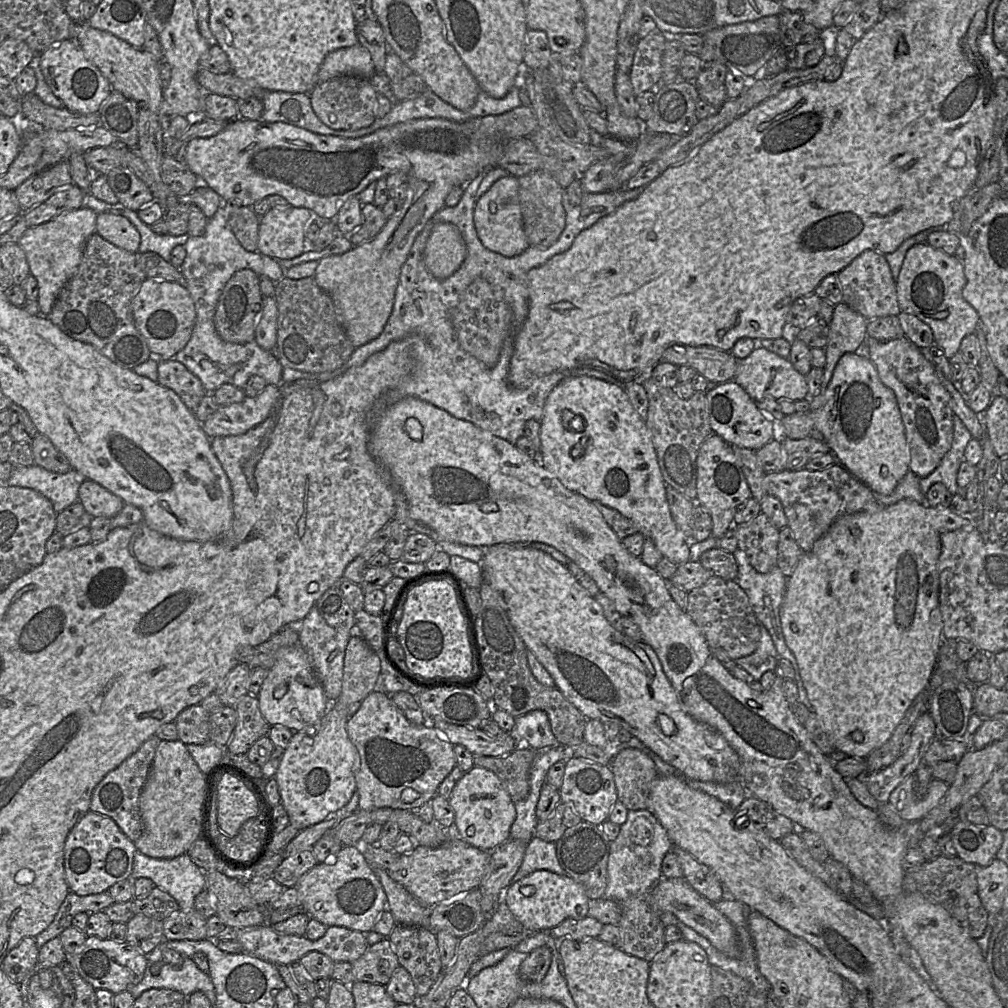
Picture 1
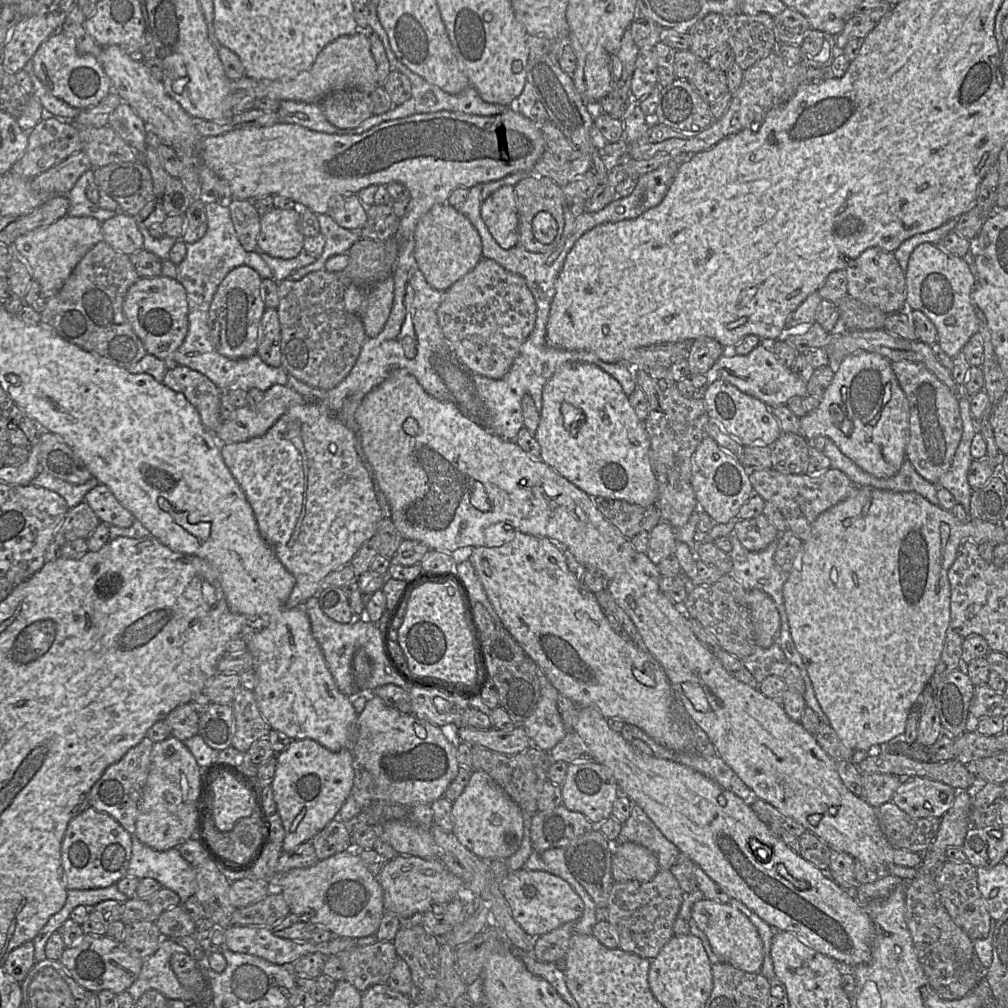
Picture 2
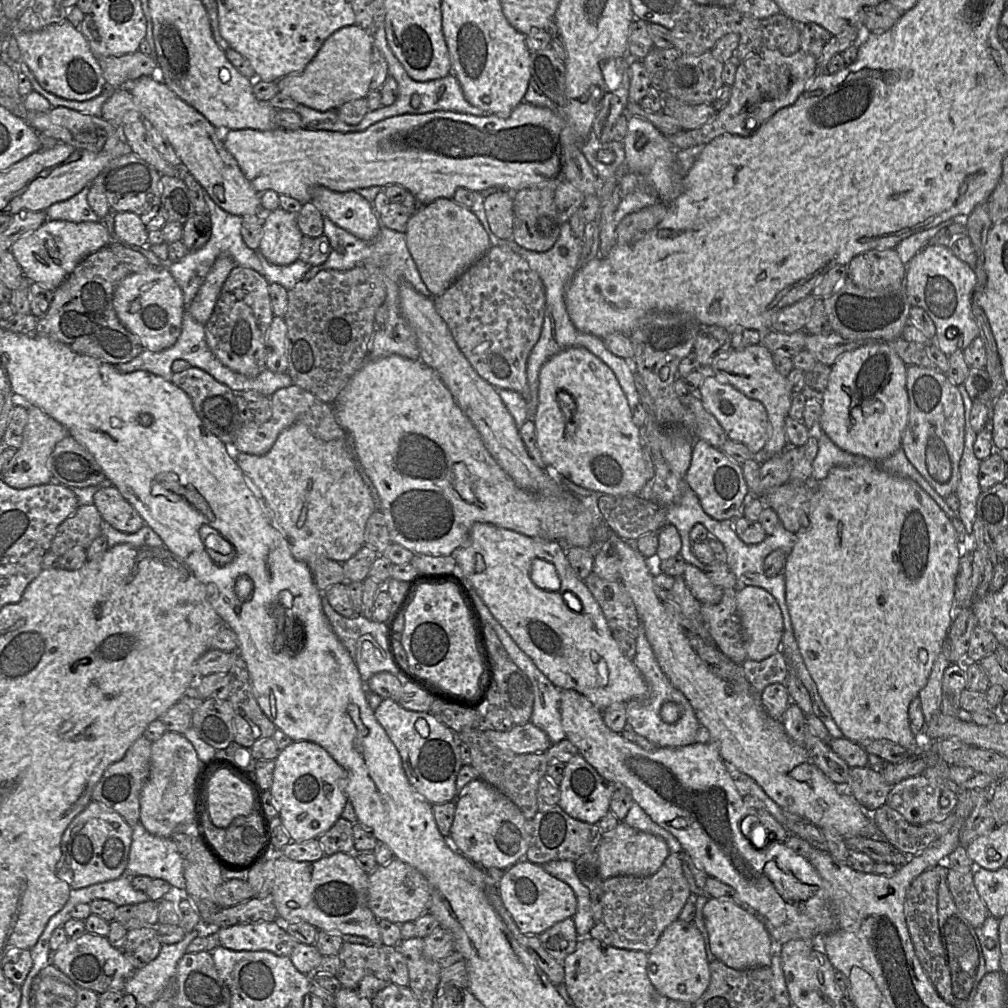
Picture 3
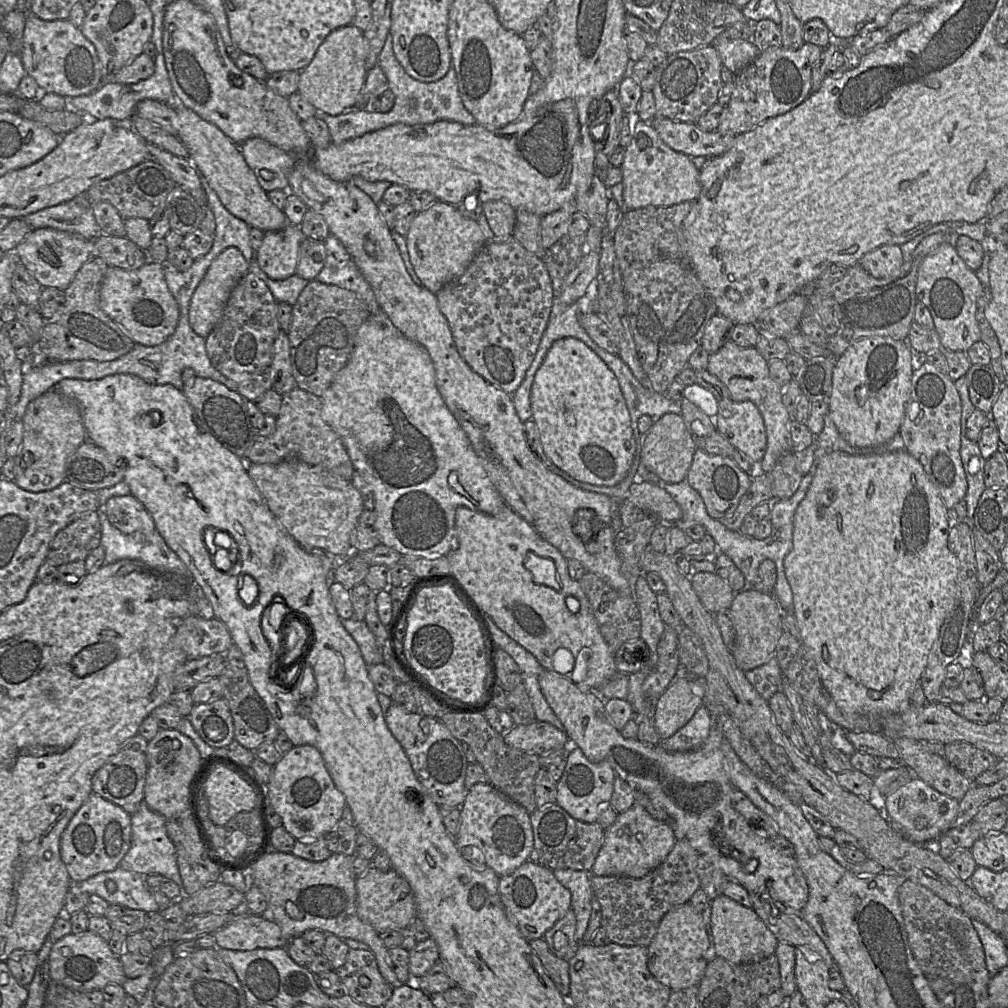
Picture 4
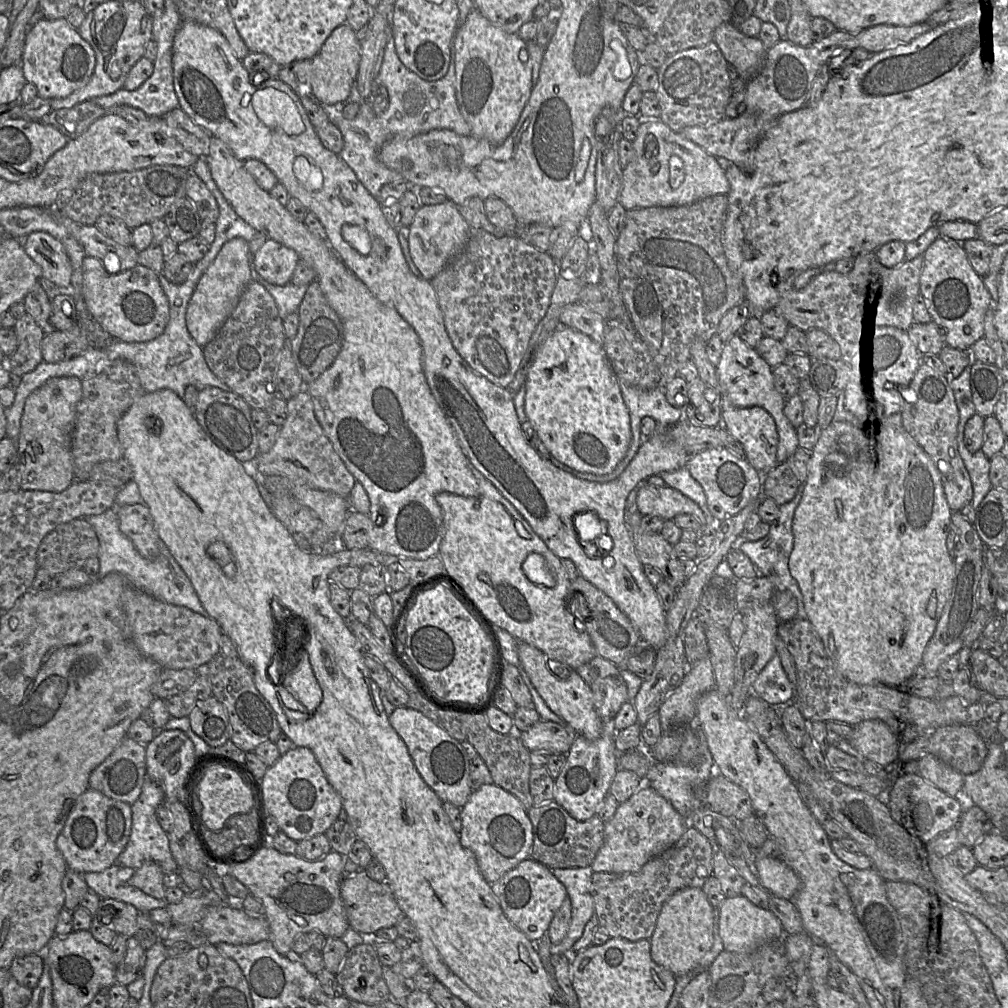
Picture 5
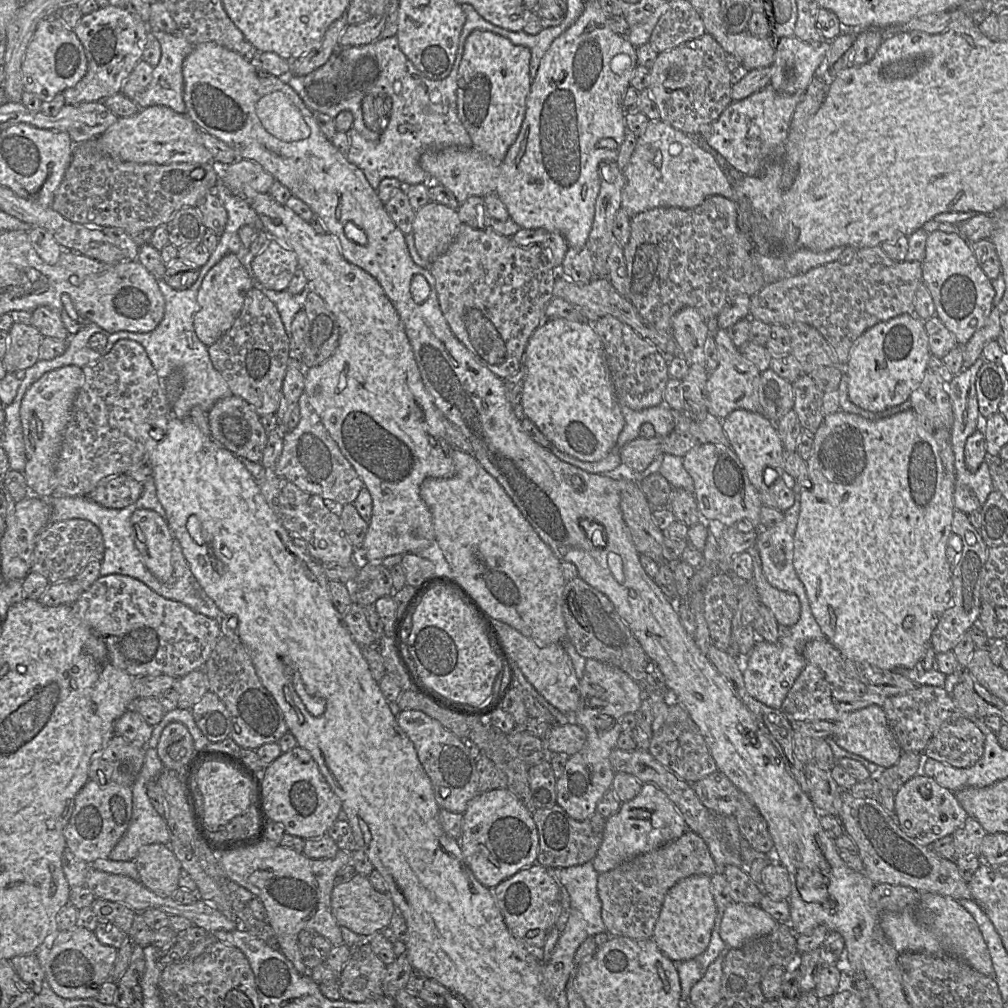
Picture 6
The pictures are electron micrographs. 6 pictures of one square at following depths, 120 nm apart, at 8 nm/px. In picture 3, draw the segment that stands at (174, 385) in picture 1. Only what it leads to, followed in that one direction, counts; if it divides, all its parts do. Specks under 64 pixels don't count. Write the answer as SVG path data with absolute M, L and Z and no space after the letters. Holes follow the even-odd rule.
M196 368L174 373L171 382L182 389L190 398L193 407L204 426L218 437L224 444L234 443L243 423L238 414L238 395L228 386L214 379L210 374Z

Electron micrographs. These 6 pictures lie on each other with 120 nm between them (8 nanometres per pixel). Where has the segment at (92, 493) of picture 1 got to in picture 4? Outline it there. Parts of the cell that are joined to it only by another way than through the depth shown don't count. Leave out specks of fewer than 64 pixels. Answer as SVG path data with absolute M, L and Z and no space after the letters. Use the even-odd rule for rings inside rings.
M114 496L102 506L110 523L124 534L152 533L154 521L145 506L134 496Z

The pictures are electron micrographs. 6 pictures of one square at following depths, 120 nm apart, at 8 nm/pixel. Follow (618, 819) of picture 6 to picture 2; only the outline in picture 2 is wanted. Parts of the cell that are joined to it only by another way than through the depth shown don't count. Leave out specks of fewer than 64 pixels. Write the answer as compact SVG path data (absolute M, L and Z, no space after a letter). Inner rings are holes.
M633 842L612 845L612 877L615 882L651 881L659 871L656 855Z

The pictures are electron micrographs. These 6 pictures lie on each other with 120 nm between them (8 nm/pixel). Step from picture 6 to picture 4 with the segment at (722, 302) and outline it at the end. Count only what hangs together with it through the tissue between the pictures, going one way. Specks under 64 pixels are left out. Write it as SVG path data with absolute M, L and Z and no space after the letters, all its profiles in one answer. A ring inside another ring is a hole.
M685 201L667 207L646 206L627 210L613 233L626 296L626 313L637 355L652 389L661 394L666 392L678 373L687 367L691 354L701 345L707 323L717 314L713 297L702 285L694 264L687 256L684 221L693 206L694 202Z

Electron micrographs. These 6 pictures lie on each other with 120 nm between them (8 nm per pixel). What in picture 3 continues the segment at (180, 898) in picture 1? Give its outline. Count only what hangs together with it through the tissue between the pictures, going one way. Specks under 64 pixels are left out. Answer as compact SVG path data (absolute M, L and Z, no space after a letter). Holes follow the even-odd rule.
M139 823L133 828L129 862L125 875L163 879L173 887L173 895L188 897L184 878L185 859L172 838L151 834Z

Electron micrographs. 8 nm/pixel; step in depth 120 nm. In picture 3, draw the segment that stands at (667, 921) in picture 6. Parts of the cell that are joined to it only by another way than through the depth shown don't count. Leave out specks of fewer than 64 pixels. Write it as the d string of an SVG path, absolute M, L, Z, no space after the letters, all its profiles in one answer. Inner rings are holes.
M680 919L671 923L648 954L647 975L655 989L669 1000L694 1003L710 983L709 962L704 939L694 922Z

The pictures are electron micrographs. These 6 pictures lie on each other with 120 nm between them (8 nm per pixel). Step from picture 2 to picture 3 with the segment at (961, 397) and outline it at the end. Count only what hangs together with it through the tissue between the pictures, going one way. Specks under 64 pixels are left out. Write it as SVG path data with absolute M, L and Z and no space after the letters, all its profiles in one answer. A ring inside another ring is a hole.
M964 384L958 385L964 403L965 437L964 449L959 464L959 481L954 494L959 499L959 519L968 534L972 533L976 519L976 503L981 493L979 486L980 460L975 456L973 445L977 433L971 427L970 414L973 400L970 398Z

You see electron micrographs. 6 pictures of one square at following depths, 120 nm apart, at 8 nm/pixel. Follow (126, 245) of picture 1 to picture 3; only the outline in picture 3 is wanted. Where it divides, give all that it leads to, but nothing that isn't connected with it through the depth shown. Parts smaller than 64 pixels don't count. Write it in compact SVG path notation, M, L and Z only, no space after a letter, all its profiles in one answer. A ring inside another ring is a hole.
M116 212L113 217L114 240L124 245L149 249L148 233L141 217L132 212Z

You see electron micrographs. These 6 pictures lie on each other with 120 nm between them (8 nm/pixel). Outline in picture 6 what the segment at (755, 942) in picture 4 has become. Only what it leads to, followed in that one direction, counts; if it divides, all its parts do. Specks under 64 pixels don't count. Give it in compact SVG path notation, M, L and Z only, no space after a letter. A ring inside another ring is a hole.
M732 902L725 909L720 925L720 936L728 948L739 949L757 938L769 935L778 922L759 905Z

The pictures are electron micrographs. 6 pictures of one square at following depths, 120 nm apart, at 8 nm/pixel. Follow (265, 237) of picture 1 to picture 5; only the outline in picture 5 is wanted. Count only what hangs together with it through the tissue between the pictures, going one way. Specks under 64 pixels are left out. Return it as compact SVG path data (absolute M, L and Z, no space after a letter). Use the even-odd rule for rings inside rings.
M267 238L253 258L257 273L267 282L279 286L291 282L299 260L295 250L270 238Z

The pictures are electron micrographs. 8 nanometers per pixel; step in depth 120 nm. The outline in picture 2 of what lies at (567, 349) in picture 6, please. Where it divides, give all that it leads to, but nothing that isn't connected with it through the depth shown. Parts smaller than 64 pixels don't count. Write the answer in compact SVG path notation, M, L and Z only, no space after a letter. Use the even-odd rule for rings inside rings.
M566 362L556 369L542 389L542 410L535 438L540 446L540 459L590 497L623 500L643 507L656 505L658 484L651 466L650 441L644 423L637 417L620 383L598 366ZM563 402L576 407L582 417L572 433L564 426Z

